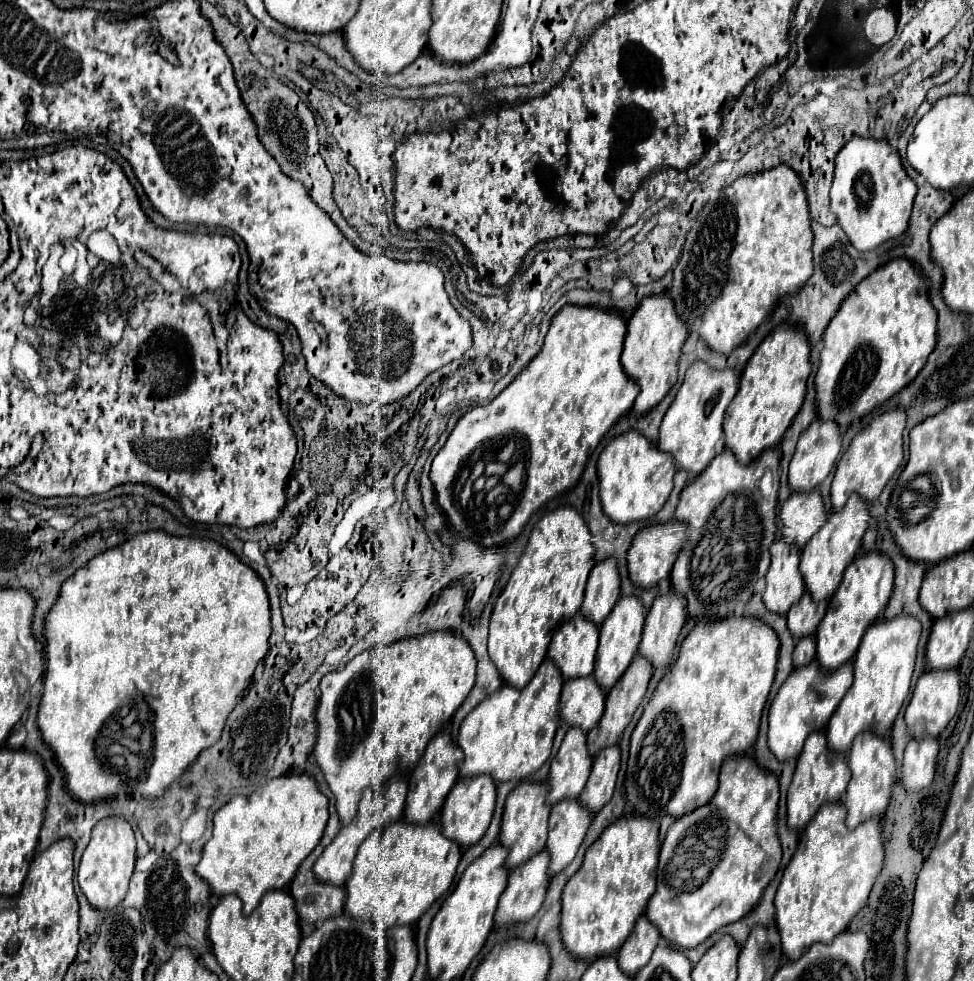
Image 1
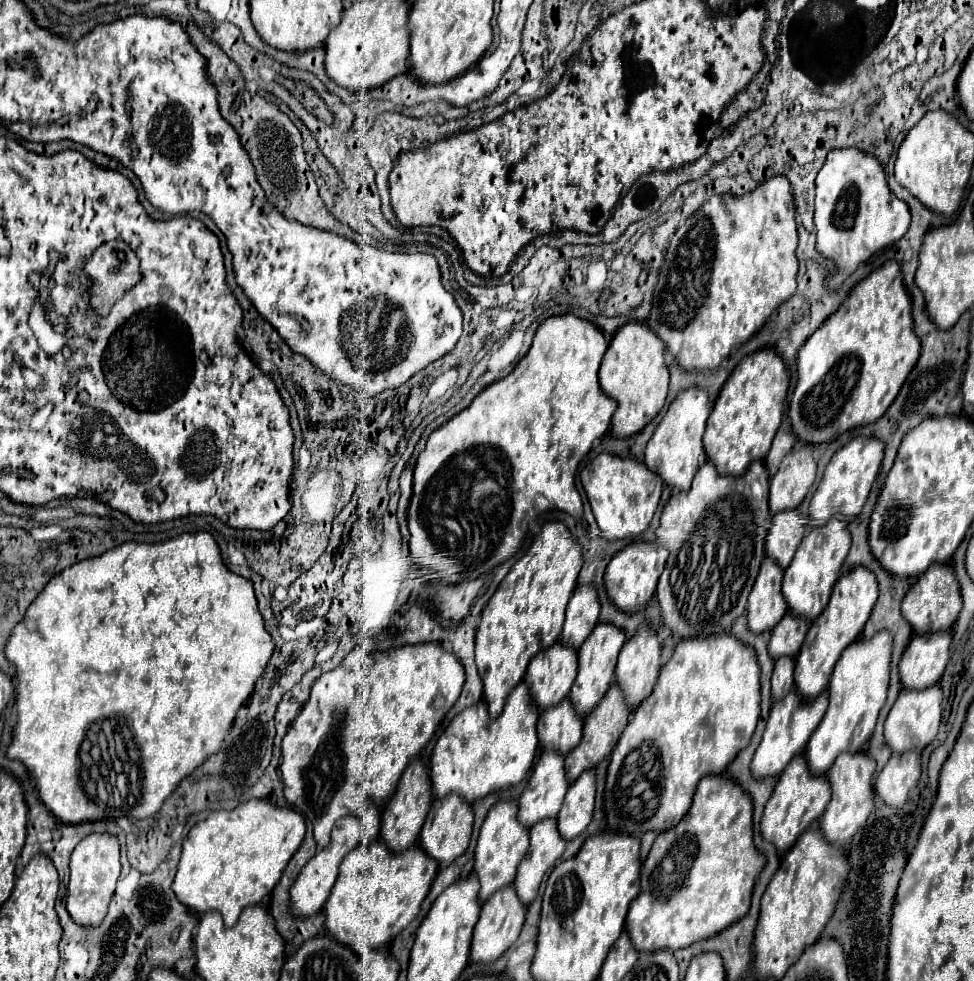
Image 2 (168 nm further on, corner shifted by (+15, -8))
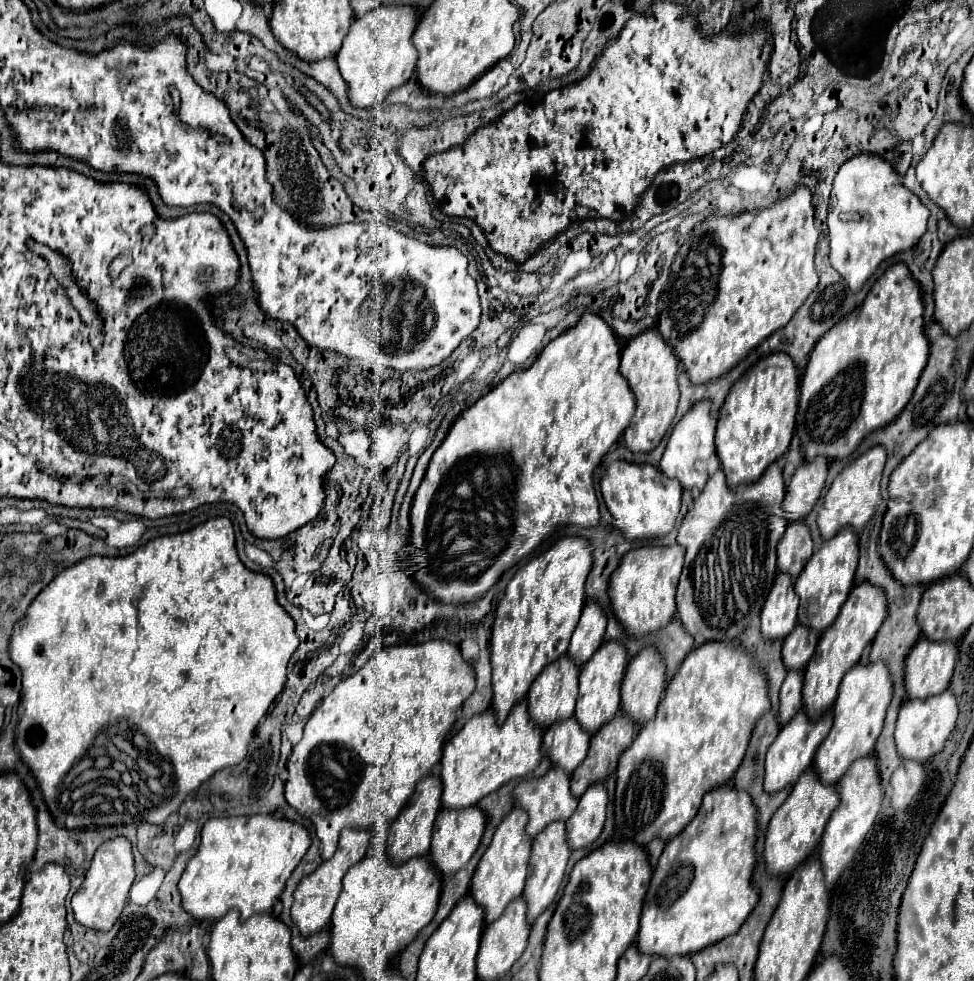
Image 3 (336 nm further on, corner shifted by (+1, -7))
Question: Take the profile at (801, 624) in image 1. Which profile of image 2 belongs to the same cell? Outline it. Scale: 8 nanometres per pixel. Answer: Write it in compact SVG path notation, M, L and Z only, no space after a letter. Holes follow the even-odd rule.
M786 613L784 619L772 629L772 639L768 643L768 653L772 655L772 659L796 657L804 643L806 631L808 631L806 619Z

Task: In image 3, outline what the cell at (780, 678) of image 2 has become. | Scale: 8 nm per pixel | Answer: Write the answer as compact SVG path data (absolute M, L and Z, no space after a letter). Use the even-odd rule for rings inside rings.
M788 670L786 680L780 688L780 724L786 724L802 708L802 686L804 678L800 670Z

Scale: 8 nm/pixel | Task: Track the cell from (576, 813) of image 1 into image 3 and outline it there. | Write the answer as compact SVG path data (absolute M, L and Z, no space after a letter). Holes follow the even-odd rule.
M552 822L550 826L546 826L532 844L532 856L530 856L530 866L528 866L528 878L526 878L526 888L524 888L524 898L528 904L528 918L530 922L534 922L556 898L558 888L562 884L564 878L564 870L566 870L566 862L570 858L570 846L566 840L566 828L564 822Z

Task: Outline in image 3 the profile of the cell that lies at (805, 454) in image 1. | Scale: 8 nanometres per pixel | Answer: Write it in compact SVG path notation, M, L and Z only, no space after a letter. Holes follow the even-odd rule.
M818 458L814 462L804 462L786 486L784 498L784 512L790 514L790 520L800 520L808 512L812 512L814 504L818 502L824 482L828 474L828 460Z

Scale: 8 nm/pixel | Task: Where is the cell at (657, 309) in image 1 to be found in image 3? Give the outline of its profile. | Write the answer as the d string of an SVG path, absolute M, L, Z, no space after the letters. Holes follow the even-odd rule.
M648 328L638 336L630 338L622 358L620 358L620 374L628 382L630 390L636 396L636 414L630 420L630 426L624 432L624 442L632 452L650 452L654 450L664 434L668 432L678 406L678 358L674 348L668 346L658 334L656 328Z

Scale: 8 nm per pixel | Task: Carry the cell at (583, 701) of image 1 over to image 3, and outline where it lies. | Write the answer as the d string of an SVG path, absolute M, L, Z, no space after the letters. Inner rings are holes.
M576 718L554 722L542 740L542 748L550 756L554 766L564 768L568 774L586 758L590 746L590 734L582 730Z

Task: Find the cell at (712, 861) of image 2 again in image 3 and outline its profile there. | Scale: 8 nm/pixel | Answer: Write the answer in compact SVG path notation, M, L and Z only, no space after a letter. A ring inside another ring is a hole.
M734 786L712 788L696 814L696 818L674 838L668 840L646 894L638 948L650 956L686 956L734 934L758 904L758 888L752 884L756 866L756 806L746 792Z

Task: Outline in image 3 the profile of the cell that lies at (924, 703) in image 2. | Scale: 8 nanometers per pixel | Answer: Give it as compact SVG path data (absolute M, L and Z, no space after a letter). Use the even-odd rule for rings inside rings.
M944 690L942 694L936 694L936 696L928 696L924 700L904 702L900 708L896 732L894 732L898 752L902 754L904 760L926 762L928 758L936 756L944 748L944 742L948 740L948 736L956 726L956 718L958 718L958 706L950 690Z

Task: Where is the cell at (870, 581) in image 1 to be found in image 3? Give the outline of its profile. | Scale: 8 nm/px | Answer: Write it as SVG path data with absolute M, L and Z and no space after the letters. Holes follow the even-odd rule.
M862 582L850 590L848 600L844 602L838 618L834 620L832 626L828 626L822 632L816 652L804 670L806 686L804 686L802 694L804 694L806 714L810 714L812 718L820 718L826 710L830 710L834 706L838 686L840 686L844 674L854 664L858 664L864 648L874 640L878 628L886 620L886 614L888 614L888 600L886 600L886 592L880 586Z

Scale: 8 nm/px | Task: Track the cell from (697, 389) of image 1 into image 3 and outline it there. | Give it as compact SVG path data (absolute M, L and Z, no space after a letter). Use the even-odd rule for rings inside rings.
M702 400L696 402L688 414L674 426L670 440L666 444L666 450L660 460L660 470L668 478L678 478L684 488L704 488L708 480L706 472L706 460L714 454L714 434L716 434L716 418L712 416L712 402Z

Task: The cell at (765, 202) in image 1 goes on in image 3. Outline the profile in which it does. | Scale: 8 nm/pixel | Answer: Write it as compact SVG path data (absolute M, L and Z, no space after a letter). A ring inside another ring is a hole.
M796 186L786 198L770 208L742 212L736 216L710 216L696 224L690 238L682 244L666 288L660 296L658 330L676 350L694 384L720 378L734 368L746 352L760 346L772 332L786 326L804 300L818 286L814 270L814 246L820 230L814 224L812 194L806 186Z

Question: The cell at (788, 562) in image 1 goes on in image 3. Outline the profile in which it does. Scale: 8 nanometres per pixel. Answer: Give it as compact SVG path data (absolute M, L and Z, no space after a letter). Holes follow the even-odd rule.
M778 574L776 582L762 606L760 624L764 638L786 638L796 626L798 596L794 592L794 580L790 574Z

